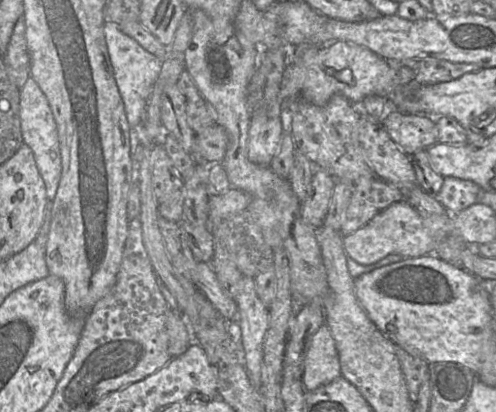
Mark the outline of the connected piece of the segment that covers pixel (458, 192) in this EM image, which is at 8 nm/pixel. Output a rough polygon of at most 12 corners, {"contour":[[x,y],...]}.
{"contour":[[444,177],[434,196],[456,214],[477,203],[480,187]]}

